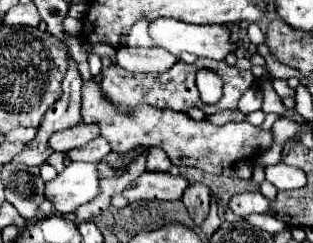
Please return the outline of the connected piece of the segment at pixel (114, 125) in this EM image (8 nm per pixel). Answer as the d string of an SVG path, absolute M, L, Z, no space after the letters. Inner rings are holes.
M95 78L82 86L81 102L82 120L86 124L96 124L100 134L110 142L114 152L128 152L134 146L160 146L174 166L194 166L210 174L222 174L232 168L242 158L254 158L264 154L272 142L272 130L264 130L260 126L252 126L250 122L228 122L224 126L216 126L208 120L194 120L186 112L174 110L158 110L154 106L138 106L134 114L118 112L100 92L100 85Z

